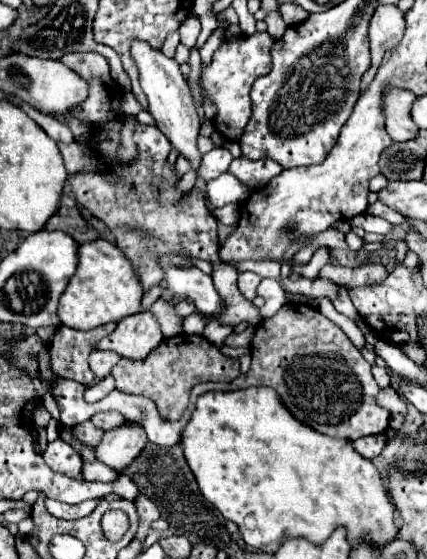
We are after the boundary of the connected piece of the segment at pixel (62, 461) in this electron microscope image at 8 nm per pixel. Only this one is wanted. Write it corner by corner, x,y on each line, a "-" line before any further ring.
60,437
48,443
48,449
42,453
44,461
52,471
64,473
68,477
82,477
82,459
80,455

